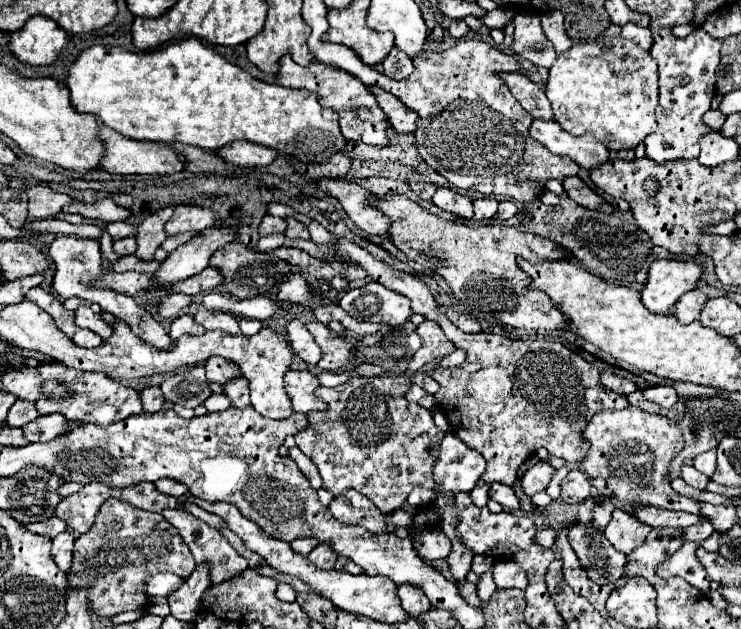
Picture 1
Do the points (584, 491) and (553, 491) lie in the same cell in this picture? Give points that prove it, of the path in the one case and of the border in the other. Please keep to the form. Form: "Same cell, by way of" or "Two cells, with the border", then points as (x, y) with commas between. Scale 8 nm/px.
Two cells, with the border (560, 498), (562, 481), (564, 480), (564, 477), (566, 477), (566, 475), (571, 471), (571, 467)

